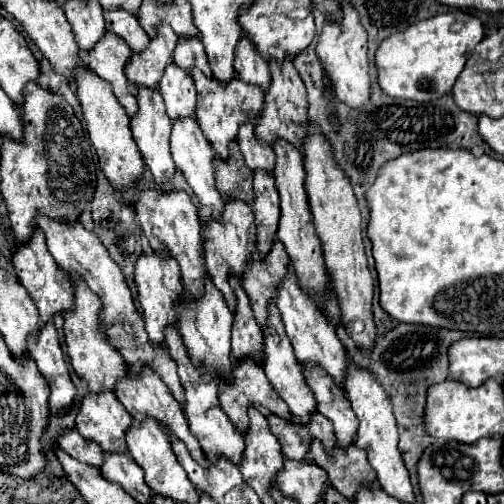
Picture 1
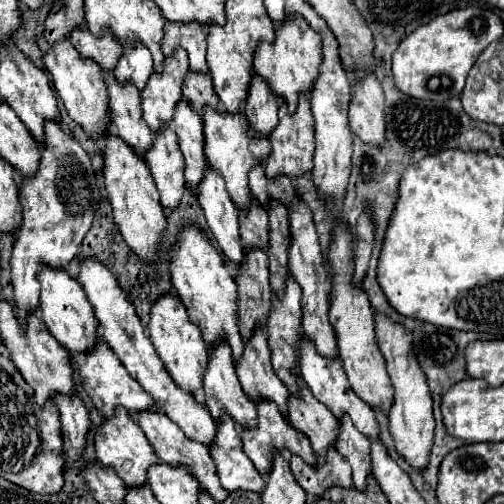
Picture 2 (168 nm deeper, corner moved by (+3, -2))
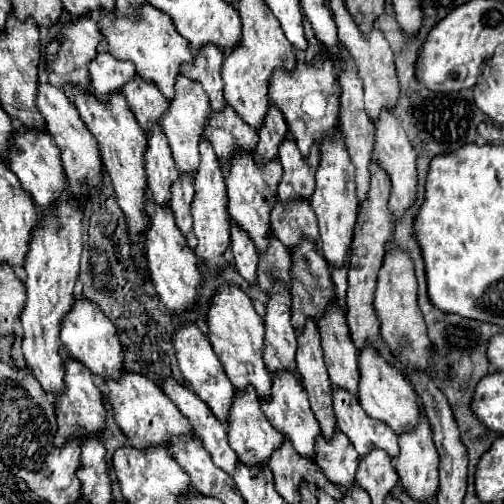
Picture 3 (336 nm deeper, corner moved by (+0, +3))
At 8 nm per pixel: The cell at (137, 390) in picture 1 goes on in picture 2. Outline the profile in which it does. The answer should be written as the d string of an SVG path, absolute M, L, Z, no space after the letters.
M143 410L143 412L137 412L135 414L135 420L139 424L139 428L145 432L145 438L149 440L149 444L153 446L155 454L159 456L161 462L169 462L169 464L185 464L189 468L189 472L201 482L201 486L217 500L225 500L225 494L227 490L223 490L223 486L217 482L217 474L215 474L215 466L213 466L213 460L209 458L209 448L205 444L199 444L199 442L193 442L191 438L187 438L183 434L183 430L171 422L165 414L157 412L157 410Z

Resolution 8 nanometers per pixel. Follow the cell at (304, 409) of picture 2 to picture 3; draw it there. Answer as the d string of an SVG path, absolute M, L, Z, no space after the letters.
M336 431L332 441L326 441L324 437L316 441L316 465L324 471L328 481L336 483L344 489L344 493L350 493L356 479L358 469L358 453L352 449L352 443L344 433Z

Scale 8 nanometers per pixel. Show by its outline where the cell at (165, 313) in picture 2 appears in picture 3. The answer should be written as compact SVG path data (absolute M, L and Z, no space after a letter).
M182 325L176 331L174 345L176 345L176 357L178 357L180 371L184 373L184 379L188 381L188 387L212 409L212 413L216 415L216 419L226 425L236 389L232 389L232 383L228 381L228 377L226 377L226 373L222 369L220 359L212 351L210 341L202 335L202 331L196 325Z

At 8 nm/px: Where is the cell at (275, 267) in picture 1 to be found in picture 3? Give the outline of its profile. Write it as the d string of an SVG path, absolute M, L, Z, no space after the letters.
M308 325L304 333L298 333L298 375L308 393L314 417L322 427L324 439L332 439L336 433L336 415L332 409L332 383L326 373L320 333L316 325Z

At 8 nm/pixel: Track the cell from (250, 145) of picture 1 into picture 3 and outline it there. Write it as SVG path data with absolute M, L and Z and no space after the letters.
M278 201L270 215L272 233L284 243L288 253L300 245L302 237L318 243L318 225L308 201Z

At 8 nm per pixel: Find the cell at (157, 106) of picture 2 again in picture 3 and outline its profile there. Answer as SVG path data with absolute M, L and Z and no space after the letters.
M178 77L176 81L176 97L174 101L170 101L168 113L164 113L160 125L164 135L168 137L168 143L172 147L172 155L176 161L176 167L182 173L188 173L190 177L196 175L198 165L200 165L200 151L198 145L204 137L204 129L208 127L210 121L210 103L208 103L208 95L204 93L204 89L200 89L200 85L196 85L194 81L186 79L186 77Z

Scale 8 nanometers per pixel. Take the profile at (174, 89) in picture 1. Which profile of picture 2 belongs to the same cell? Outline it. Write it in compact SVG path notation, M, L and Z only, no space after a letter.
M183 98L175 106L171 126L179 138L179 146L187 162L185 178L195 194L195 186L199 178L203 178L203 168L207 166L205 154L203 154L203 120L197 116L191 102Z

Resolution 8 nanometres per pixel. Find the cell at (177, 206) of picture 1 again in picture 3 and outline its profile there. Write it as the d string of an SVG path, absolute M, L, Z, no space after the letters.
M224 285L218 295L214 295L212 303L208 305L208 329L210 329L210 343L214 353L224 365L224 371L236 391L246 391L246 387L254 387L258 397L268 401L272 375L264 365L264 321L254 311L250 297L236 285Z

